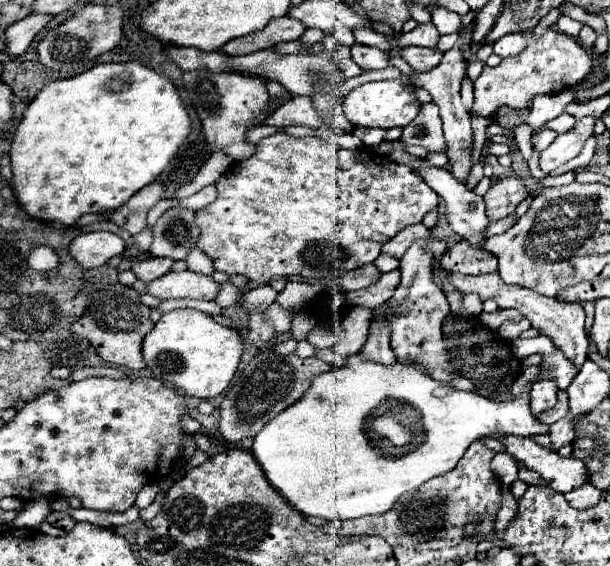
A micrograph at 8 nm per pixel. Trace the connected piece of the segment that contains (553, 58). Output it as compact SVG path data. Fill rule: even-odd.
M550 28L540 40L532 36L532 30L524 34L528 46L518 56L504 58L496 68L484 66L482 76L474 82L474 102L470 112L478 116L492 116L498 106L526 108L538 94L556 94L568 86L576 86L592 68L592 56L568 34Z

